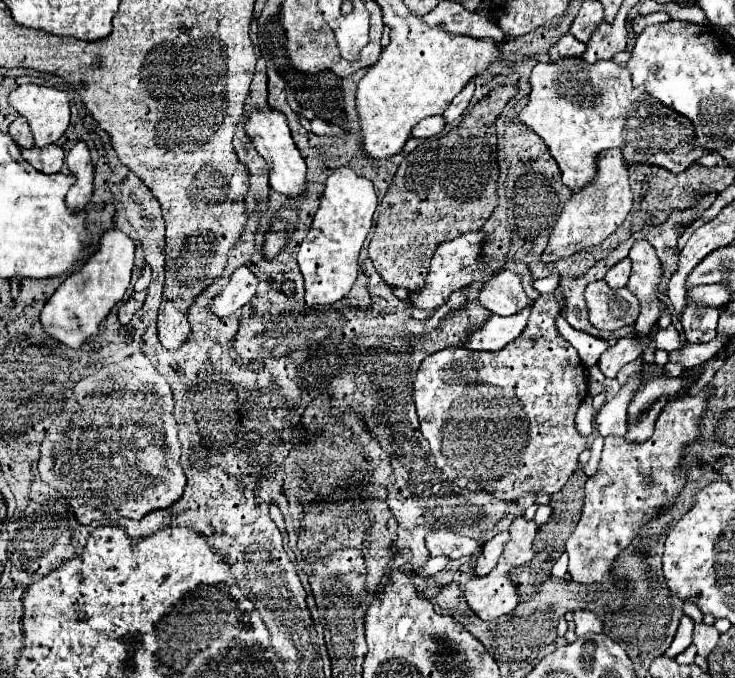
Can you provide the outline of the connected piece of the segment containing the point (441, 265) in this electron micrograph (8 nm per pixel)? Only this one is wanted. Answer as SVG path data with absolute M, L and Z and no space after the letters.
M476 230L476 232L468 232L464 236L458 236L454 240L448 240L444 244L440 244L432 256L430 268L426 272L426 282L420 290L410 292L410 302L414 308L424 310L428 314L434 314L438 310L438 306L444 306L444 302L448 302L450 294L460 290L462 286L468 286L474 280L484 280L486 276L492 274L492 270L482 270L482 266L476 262L478 254L480 254L480 242L486 238L484 232Z

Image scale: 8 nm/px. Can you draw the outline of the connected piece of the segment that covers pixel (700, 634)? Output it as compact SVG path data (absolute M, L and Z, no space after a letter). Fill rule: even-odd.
M696 624L696 628L694 628L694 646L697 648L698 655L707 658L716 646L716 642L718 642L718 630L714 626Z

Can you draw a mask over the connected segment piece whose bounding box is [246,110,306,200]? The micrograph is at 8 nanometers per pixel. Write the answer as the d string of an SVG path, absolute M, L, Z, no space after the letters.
M268 110L268 112L254 112L248 120L246 120L246 134L254 140L256 150L264 156L264 160L268 162L270 168L270 186L274 192L294 200L300 198L302 194L306 194L306 162L300 156L292 136L290 136L290 128L286 124L284 114L276 112L276 110Z

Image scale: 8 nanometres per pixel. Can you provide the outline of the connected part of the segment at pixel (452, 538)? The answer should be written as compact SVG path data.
M440 530L440 532L432 532L426 536L426 546L430 550L430 556L450 556L450 558L468 556L470 558L472 554L482 550L484 542Z

